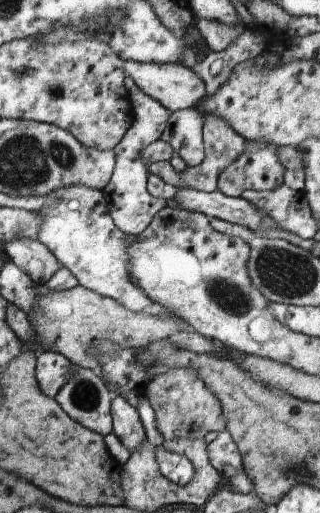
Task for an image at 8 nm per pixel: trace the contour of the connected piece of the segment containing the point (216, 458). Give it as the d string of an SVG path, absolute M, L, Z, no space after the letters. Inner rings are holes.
M228 430L209 437L206 451L210 464L225 482L243 468L241 453Z

